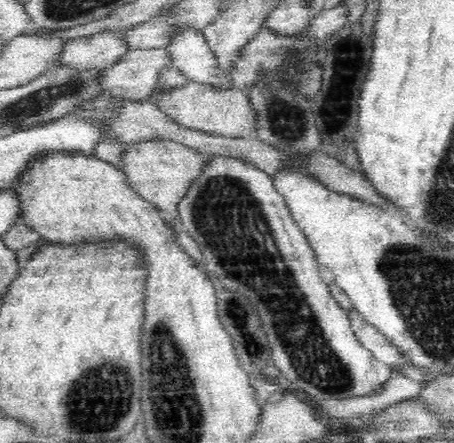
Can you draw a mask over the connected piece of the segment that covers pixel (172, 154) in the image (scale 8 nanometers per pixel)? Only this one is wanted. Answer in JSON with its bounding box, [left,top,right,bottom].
[121,137,202,221]

